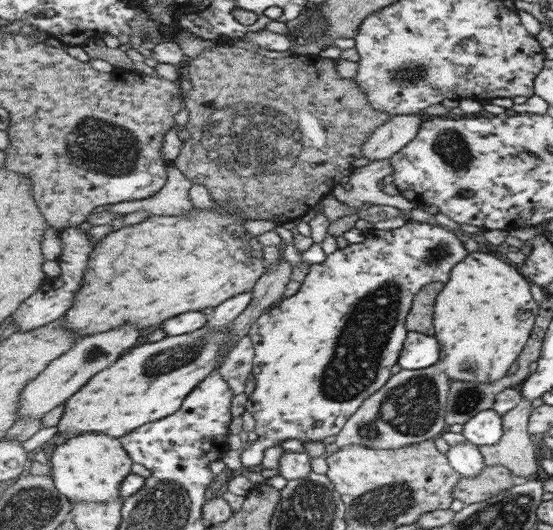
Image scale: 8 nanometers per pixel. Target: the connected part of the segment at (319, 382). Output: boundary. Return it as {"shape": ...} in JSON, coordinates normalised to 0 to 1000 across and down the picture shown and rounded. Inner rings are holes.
{"shape":[[[738,417],[722,432],[711,436],[684,436],[684,432],[658,436],[660,451],[653,455],[638,455],[629,458],[624,468],[609,470],[606,475],[593,479],[588,491],[575,498],[564,498],[559,506],[542,545],[528,558],[523,558],[505,570],[492,581],[485,594],[477,592],[468,598],[458,611],[450,628],[461,658],[461,675],[458,677],[458,708],[465,719],[465,730],[458,743],[447,751],[447,775],[459,787],[461,817],[467,828],[443,845],[438,857],[438,883],[463,881],[472,877],[477,866],[477,851],[486,843],[506,843],[505,838],[519,828],[535,828],[542,836],[561,832],[582,834],[590,825],[611,821],[622,809],[626,794],[647,775],[647,768],[655,768],[655,760],[676,745],[685,734],[698,728],[705,711],[709,711],[709,692],[722,685],[722,677],[731,658],[740,621],[736,619],[736,598],[750,570],[752,555],[765,545],[767,540],[785,534],[785,530],[799,530],[810,534],[814,526],[814,511],[821,500],[828,500],[843,481],[843,466],[832,455],[832,447],[812,436],[810,430],[799,430],[788,425],[778,425],[769,419]]]}

